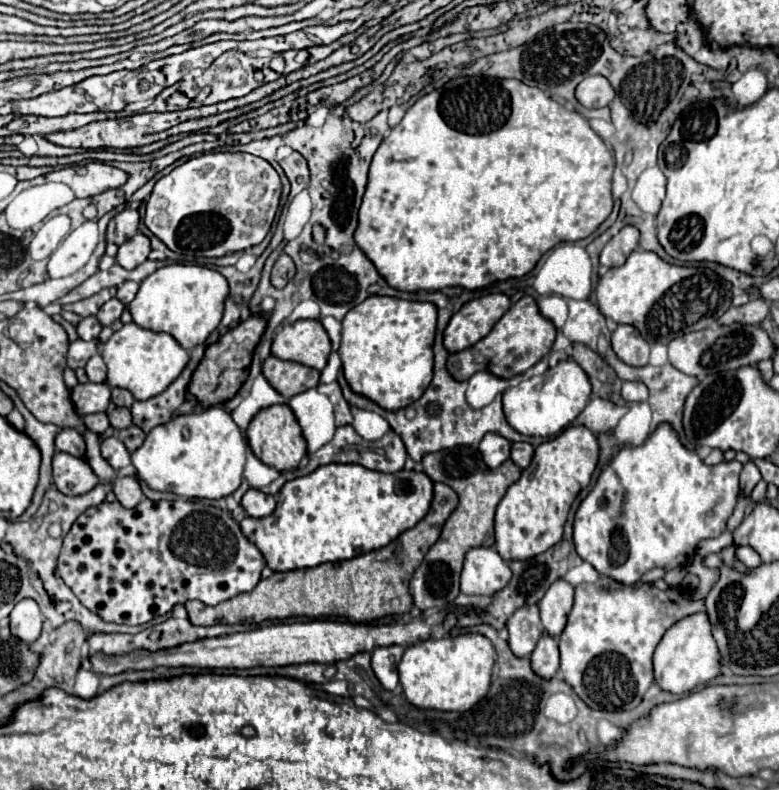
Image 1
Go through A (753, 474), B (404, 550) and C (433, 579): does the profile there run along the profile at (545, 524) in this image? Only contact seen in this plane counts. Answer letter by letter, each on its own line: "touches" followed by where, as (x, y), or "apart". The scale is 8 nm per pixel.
A: apart
B: apart
C: touches (497, 506)

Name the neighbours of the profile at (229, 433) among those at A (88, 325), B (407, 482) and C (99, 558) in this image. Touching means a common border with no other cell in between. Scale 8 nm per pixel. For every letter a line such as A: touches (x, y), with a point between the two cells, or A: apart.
A: apart
B: apart
C: touches (195, 499)

